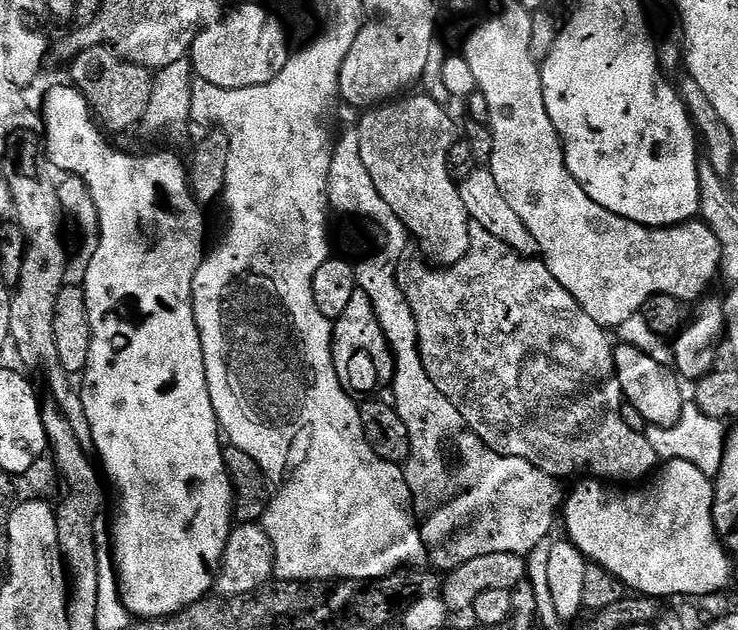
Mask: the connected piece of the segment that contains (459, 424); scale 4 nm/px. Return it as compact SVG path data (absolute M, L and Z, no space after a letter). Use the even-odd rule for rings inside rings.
M372 288L372 292L380 292L380 296L384 296L384 308L380 308L378 322L386 334L396 363L396 373L393 374L390 385L390 400L402 422L406 422L406 430L410 430L412 456L403 465L404 477L408 489L412 491L415 511L422 517L419 521L420 537L430 564L432 560L431 567L436 570L451 570L474 558L482 558L482 554L527 557L528 552L534 551L540 543L543 545L553 535L551 532L555 524L557 527L558 513L562 508L562 491L556 485L559 484L557 477L538 470L538 466L526 462L526 458L503 456L490 450L475 434L468 431L462 414L458 414L450 398L446 398L442 390L438 390L438 386L430 382L430 374L426 374L420 357L416 323L406 292L400 292L404 304L396 300L396 292L392 292L392 288ZM452 440L456 443L456 460L452 460L452 452L448 449Z

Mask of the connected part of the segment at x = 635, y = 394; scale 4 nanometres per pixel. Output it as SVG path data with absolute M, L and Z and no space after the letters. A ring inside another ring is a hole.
M623 342L614 348L614 362L616 363L616 377L624 391L624 399L648 424L653 424L656 430L674 427L685 414L686 398L680 389L681 381L677 373L667 364L654 362L650 354L642 354L634 346Z

